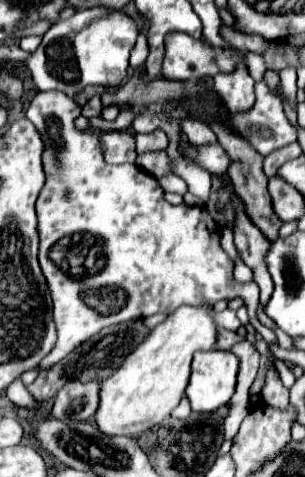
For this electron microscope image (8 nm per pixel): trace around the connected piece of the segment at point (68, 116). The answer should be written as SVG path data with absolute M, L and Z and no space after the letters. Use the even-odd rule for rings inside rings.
M39 91L29 109L27 119L37 127L43 137L45 151L43 151L43 171L45 171L45 185L36 201L36 214L39 219L39 265L47 287L53 299L53 321L57 327L57 345L53 351L39 363L39 369L49 369L51 365L59 363L65 355L69 355L79 343L93 337L97 331L117 325L135 317L149 317L155 313L173 313L181 305L209 305L213 307L217 301L227 299L243 299L247 305L251 325L263 335L267 343L277 343L271 329L263 327L257 319L259 307L259 287L255 281L241 283L233 277L233 261L223 251L219 239L221 229L211 219L205 207L189 207L189 205L171 205L163 197L163 189L159 187L153 175L145 175L137 165L109 165L103 159L101 151L101 137L97 131L81 131L75 127L74 120L81 115L82 107L73 99L63 95L61 91ZM105 239L105 266L93 276L75 280L67 271L67 247L79 247L79 241L97 241Z

